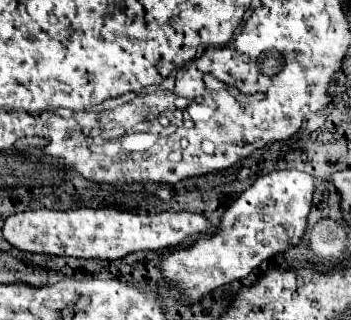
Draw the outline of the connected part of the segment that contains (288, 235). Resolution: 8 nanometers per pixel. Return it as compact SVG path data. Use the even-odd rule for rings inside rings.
M285 169L259 177L225 211L221 225L211 239L199 239L189 249L179 249L163 257L161 269L165 279L181 289L185 303L193 303L219 285L247 277L261 265L261 261L283 253L301 241L307 227L313 191L313 179L305 171Z

